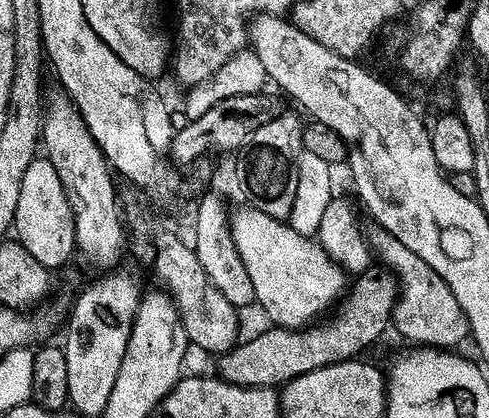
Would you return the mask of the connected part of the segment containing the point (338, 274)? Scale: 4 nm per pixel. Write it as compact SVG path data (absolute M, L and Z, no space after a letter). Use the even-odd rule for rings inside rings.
M245 203L228 214L227 224L235 251L239 251L243 267L247 267L254 302L261 304L274 326L282 329L308 326L324 314L321 313L324 309L332 310L346 292L345 270L321 250L313 237L299 235L288 223L271 219L271 215L263 215L263 211Z

